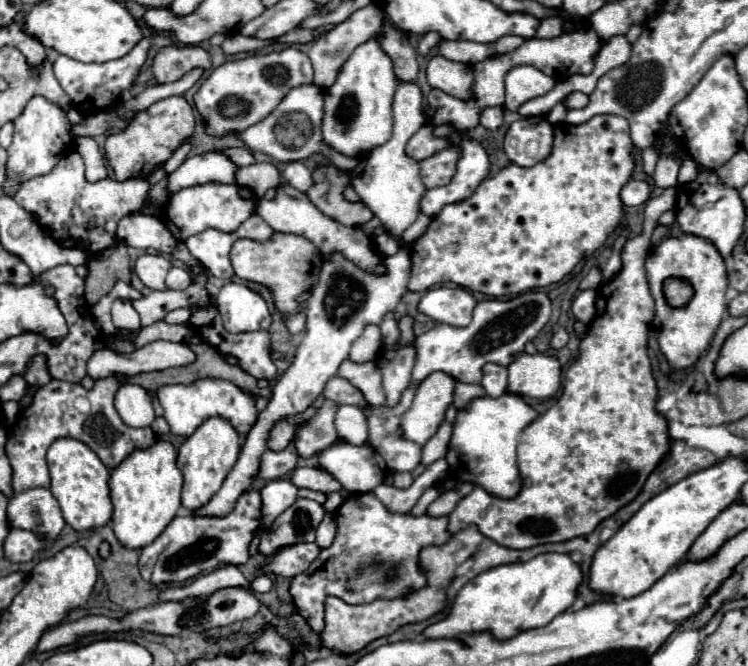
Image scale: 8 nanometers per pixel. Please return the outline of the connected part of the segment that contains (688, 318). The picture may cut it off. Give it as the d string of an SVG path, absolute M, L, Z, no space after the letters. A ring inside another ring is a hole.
M682 234L680 238L666 238L656 246L646 260L646 276L650 284L650 292L656 302L656 318L654 318L654 330L660 344L662 354L666 356L668 364L674 370L686 370L690 368L700 354L710 346L710 340L718 328L718 324L724 318L726 312L726 288L728 288L728 276L726 266L718 250L710 246L710 242L702 238L694 238L690 234ZM668 278L680 278L692 284L694 296L692 300L682 308L672 308L664 298L664 282Z

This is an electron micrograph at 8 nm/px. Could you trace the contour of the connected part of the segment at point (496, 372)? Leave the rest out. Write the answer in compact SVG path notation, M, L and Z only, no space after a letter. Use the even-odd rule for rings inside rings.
M488 362L484 368L482 368L482 382L480 382L484 388L486 388L486 394L492 396L492 398L498 398L506 392L506 384L508 384L508 370L504 366L498 366L498 364L492 364Z

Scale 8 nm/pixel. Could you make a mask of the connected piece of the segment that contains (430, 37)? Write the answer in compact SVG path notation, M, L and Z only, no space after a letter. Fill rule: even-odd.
M426 32L426 34L422 36L420 44L418 44L418 52L420 52L422 56L426 56L426 54L430 52L430 48L438 46L440 42L442 42L442 36L440 36L438 32Z

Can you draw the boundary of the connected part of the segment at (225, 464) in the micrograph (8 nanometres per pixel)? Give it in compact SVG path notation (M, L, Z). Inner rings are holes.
M208 418L178 450L178 468L184 474L182 488L182 506L186 510L198 510L208 504L208 500L220 490L228 472L234 468L240 454L240 436L236 430L222 418Z

